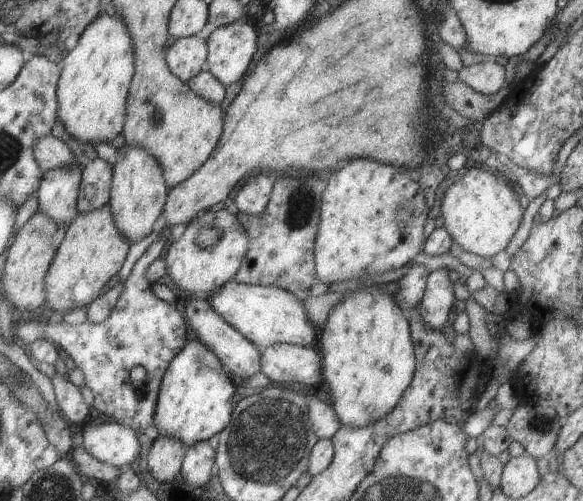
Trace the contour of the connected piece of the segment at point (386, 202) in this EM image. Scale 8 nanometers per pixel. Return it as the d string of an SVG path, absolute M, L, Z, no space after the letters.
M353 159L349 163L345 163L339 171L335 171L333 175L329 175L326 187L322 190L319 201L319 224L318 231L314 242L314 273L317 281L322 282L326 286L336 281L346 279L356 279L366 277L369 281L375 281L380 274L391 269L407 268L413 264L415 259L421 258L424 225L427 223L428 199L423 195L418 184L410 179L410 173L397 169L395 166L377 163L377 161L363 161L363 159Z

